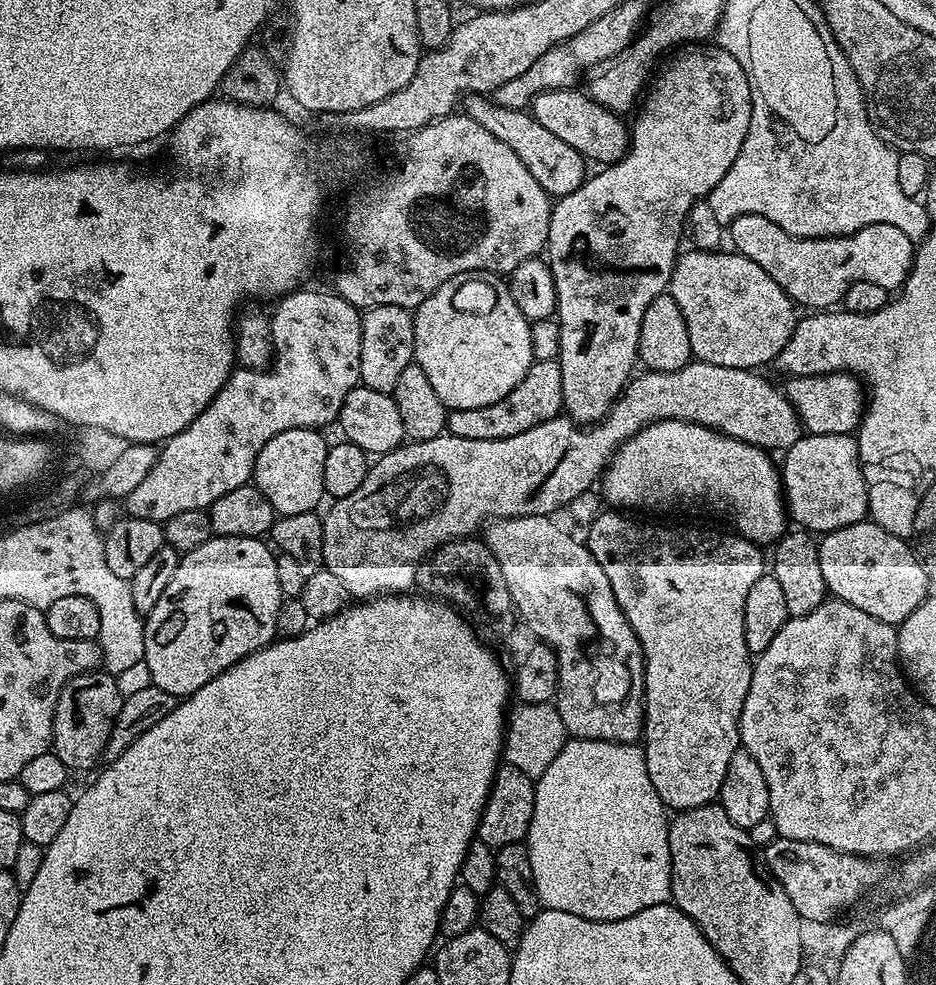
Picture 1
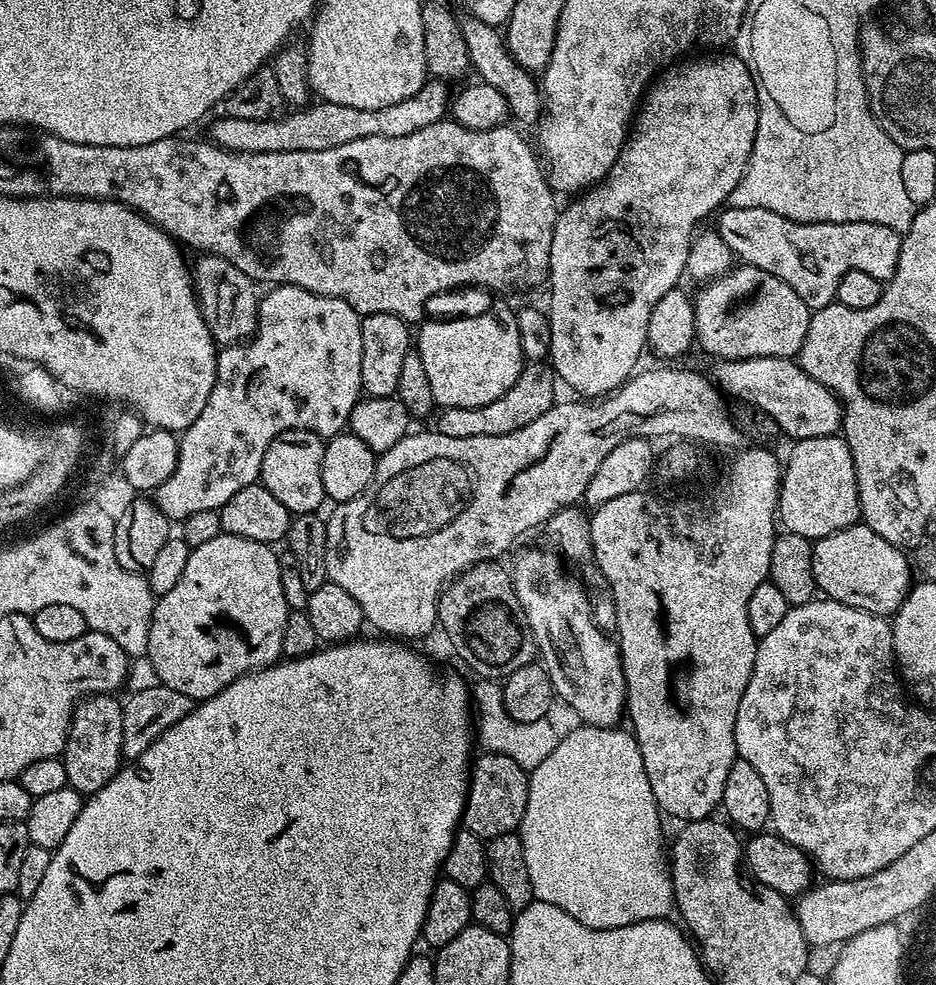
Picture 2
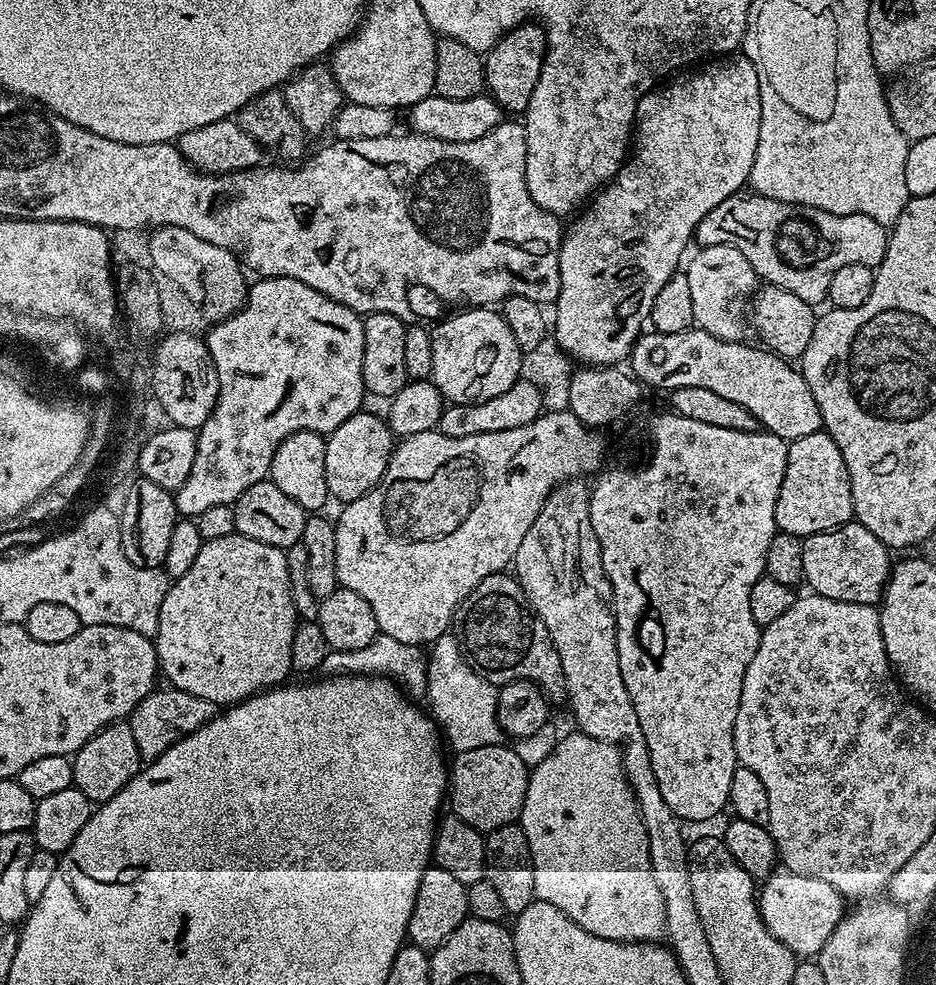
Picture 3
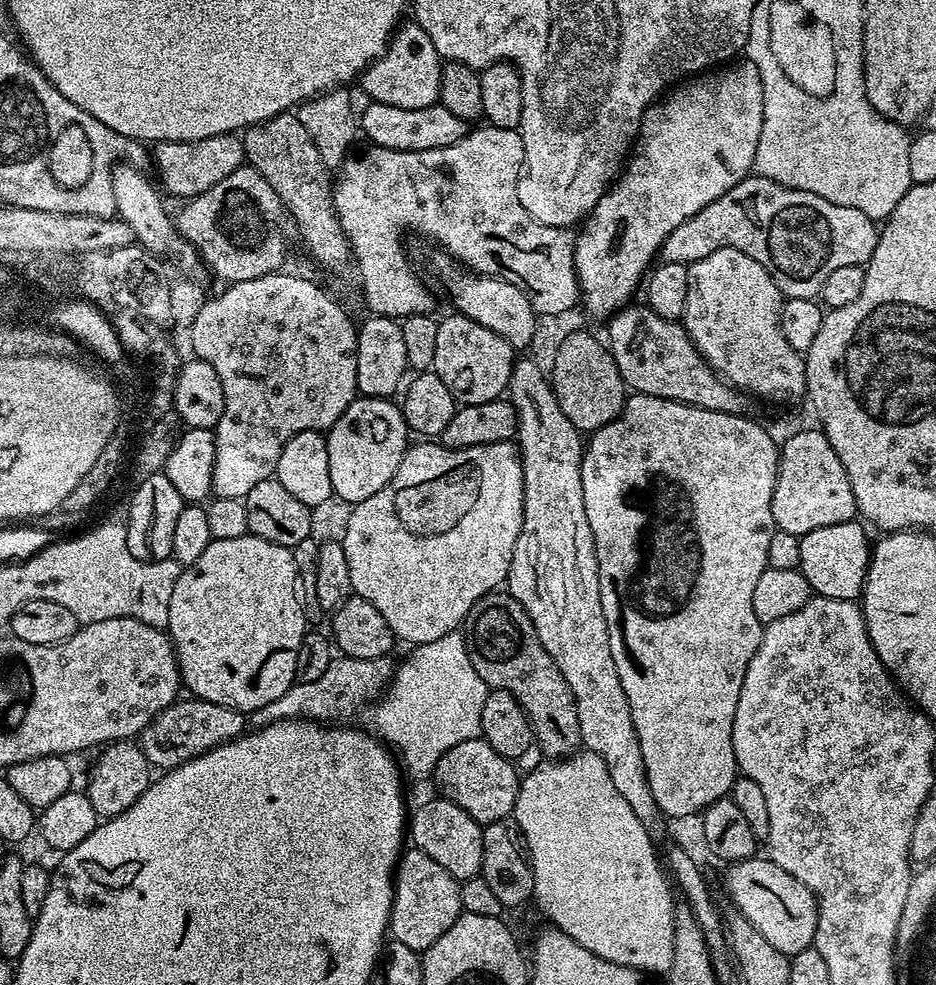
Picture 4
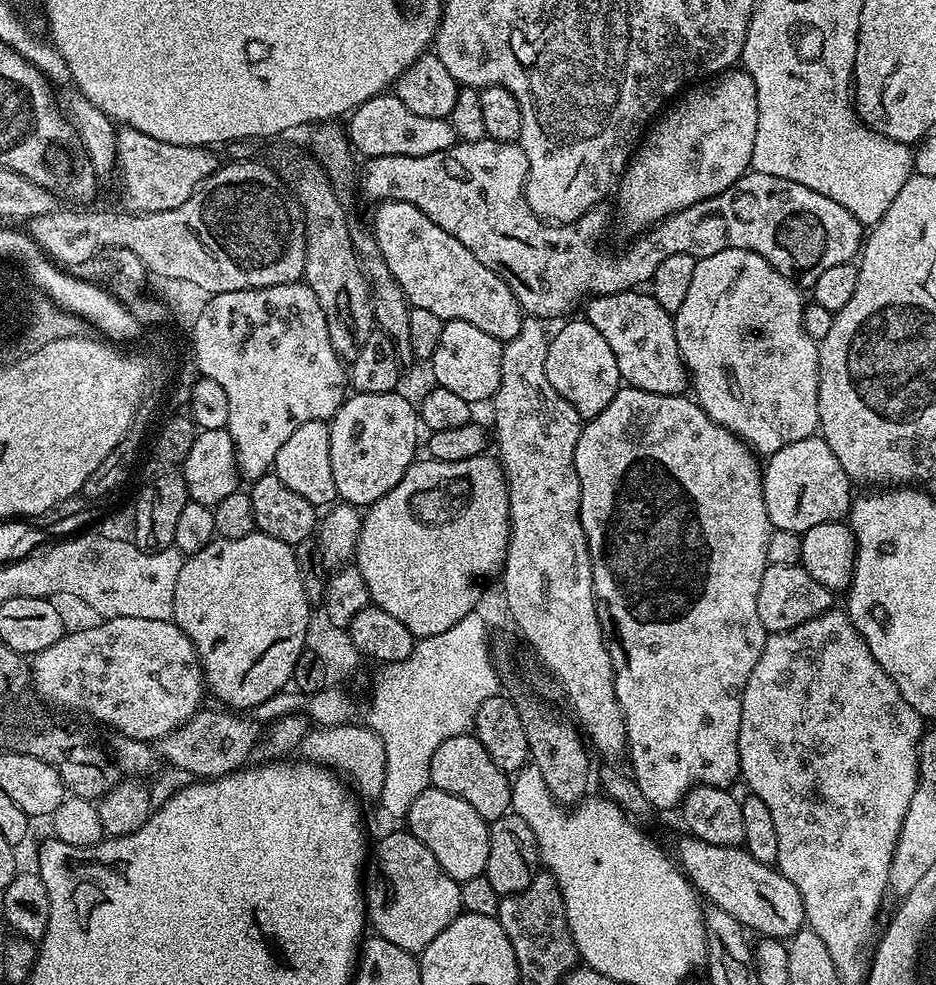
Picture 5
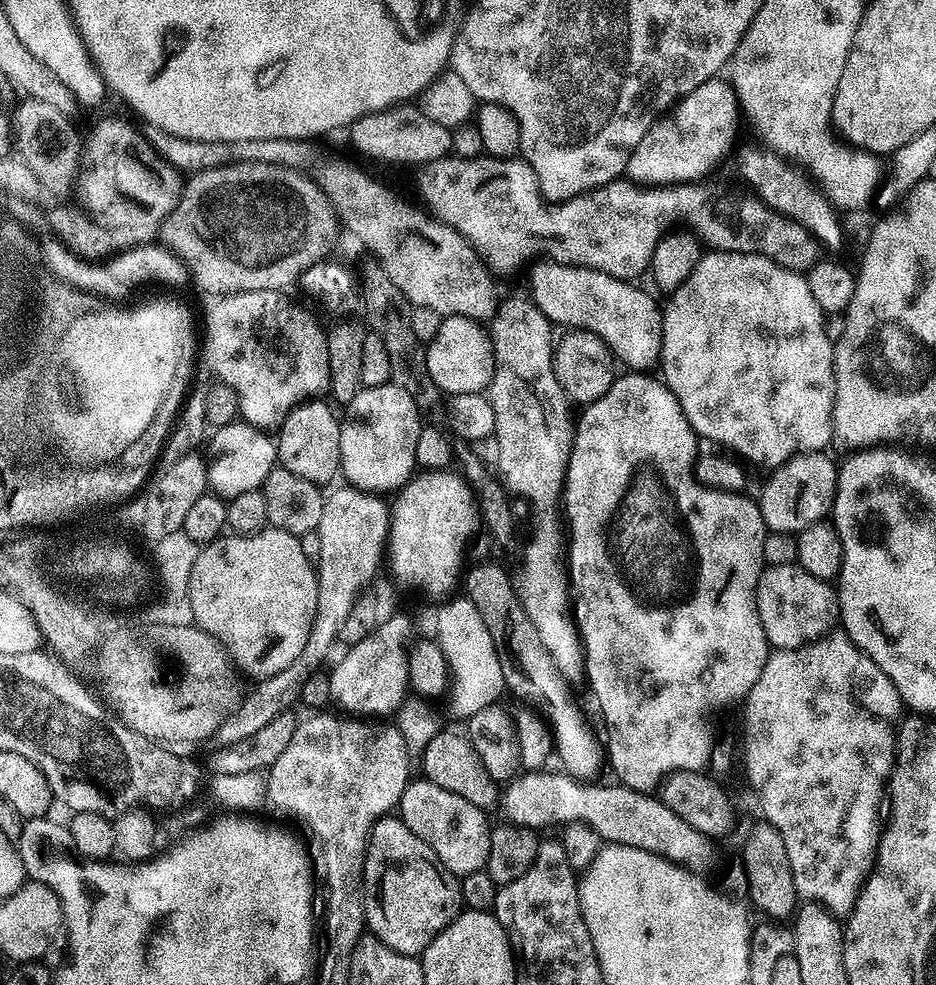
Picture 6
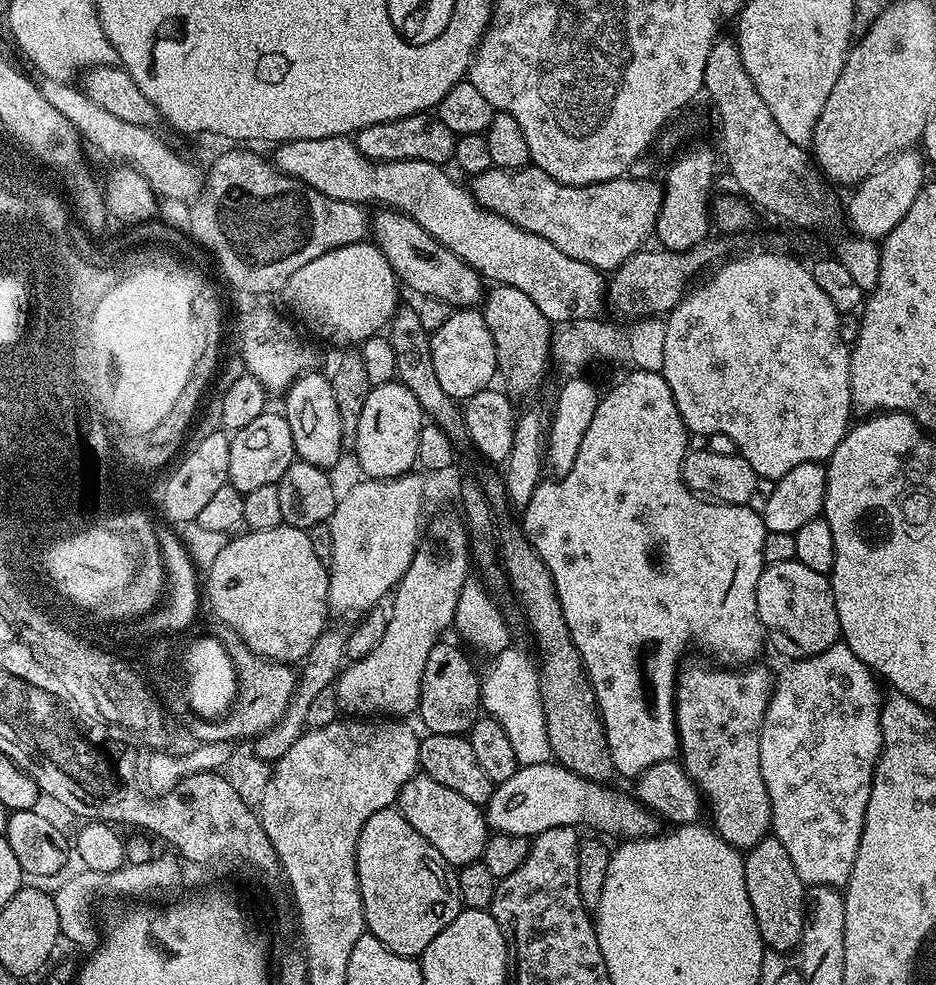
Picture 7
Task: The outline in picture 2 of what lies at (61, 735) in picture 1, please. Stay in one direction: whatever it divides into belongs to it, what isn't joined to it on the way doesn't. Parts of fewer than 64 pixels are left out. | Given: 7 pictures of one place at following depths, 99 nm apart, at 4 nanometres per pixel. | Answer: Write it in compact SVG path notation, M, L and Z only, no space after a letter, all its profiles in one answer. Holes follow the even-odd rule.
M112 694L86 696L72 712L68 741L64 744L62 759L68 775L68 787L81 794L102 790L122 767L123 708Z

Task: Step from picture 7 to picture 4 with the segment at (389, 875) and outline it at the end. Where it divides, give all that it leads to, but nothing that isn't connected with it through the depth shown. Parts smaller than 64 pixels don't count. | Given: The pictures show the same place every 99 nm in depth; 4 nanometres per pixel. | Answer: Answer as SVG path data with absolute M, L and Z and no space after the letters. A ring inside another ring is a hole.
M415 846L409 847L401 855L394 873L392 913L388 919L391 939L421 954L434 946L434 942L438 942L438 938L442 938L442 934L446 934L446 930L450 930L450 926L454 926L454 922L464 912L460 885L461 881L442 870L434 858L422 854Z

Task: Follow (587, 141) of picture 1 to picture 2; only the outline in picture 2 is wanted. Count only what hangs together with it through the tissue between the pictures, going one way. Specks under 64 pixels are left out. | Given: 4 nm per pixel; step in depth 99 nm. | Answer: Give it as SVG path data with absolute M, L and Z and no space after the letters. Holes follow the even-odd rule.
M467 14L460 16L460 25L462 38L466 38L466 50L470 54L471 71L476 71L483 83L494 86L494 90L502 94L513 117L517 116L524 124L535 125L542 116L542 88L537 77L512 60L512 55L506 51L503 35L493 25Z

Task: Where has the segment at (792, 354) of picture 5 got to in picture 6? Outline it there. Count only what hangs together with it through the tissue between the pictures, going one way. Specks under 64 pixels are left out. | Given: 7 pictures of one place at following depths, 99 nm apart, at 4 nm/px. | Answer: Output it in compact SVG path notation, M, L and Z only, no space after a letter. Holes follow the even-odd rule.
M708 250L701 255L698 266L694 266L690 278L686 278L686 282L682 282L682 286L672 292L667 300L662 308L664 321L660 327L660 364L662 369L664 368L662 379L667 384L668 391L674 394L674 398L678 398L697 437L704 439L705 436L706 439L721 444L724 447L721 449L731 450L749 465L761 464L762 467L768 468L767 470L779 468L800 452L818 452L827 449L828 443L833 443L832 404L836 401L836 374L832 370L834 341L827 336L826 313L820 309L818 302L814 302L814 294L810 294L807 275L791 272L789 268L774 263L770 256L759 256L757 252Z

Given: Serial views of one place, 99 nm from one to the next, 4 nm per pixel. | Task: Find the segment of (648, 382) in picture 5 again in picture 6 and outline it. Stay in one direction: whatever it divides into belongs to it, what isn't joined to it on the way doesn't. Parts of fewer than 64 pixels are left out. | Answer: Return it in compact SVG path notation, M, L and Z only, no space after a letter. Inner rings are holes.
M546 262L542 268L538 269L534 274L534 288L532 292L530 291L531 299L535 300L536 305L542 310L542 314L546 314L546 318L550 321L555 322L557 325L565 324L564 328L568 330L573 329L587 329L597 336L612 352L613 356L619 363L625 364L625 369L635 370L637 372L647 373L649 370L652 370L652 367L660 364L660 327L664 321L662 315L662 304L661 301L656 301L650 293L647 292L644 288L635 288L637 285L635 283L619 280L614 278L610 274L605 272L599 272L593 268L573 268L571 266L565 266L563 264L558 264L555 262Z

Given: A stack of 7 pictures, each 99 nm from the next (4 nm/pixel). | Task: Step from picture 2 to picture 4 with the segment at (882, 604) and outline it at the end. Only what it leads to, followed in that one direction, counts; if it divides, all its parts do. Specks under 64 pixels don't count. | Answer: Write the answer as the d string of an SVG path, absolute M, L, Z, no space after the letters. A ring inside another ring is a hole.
M859 519L847 520L838 522L834 526L818 526L818 530L810 530L806 535L800 537L802 558L799 570L806 578L806 582L810 582L815 595L839 600L859 601L861 599L870 559L870 539L868 540L863 527L865 528L865 525Z

